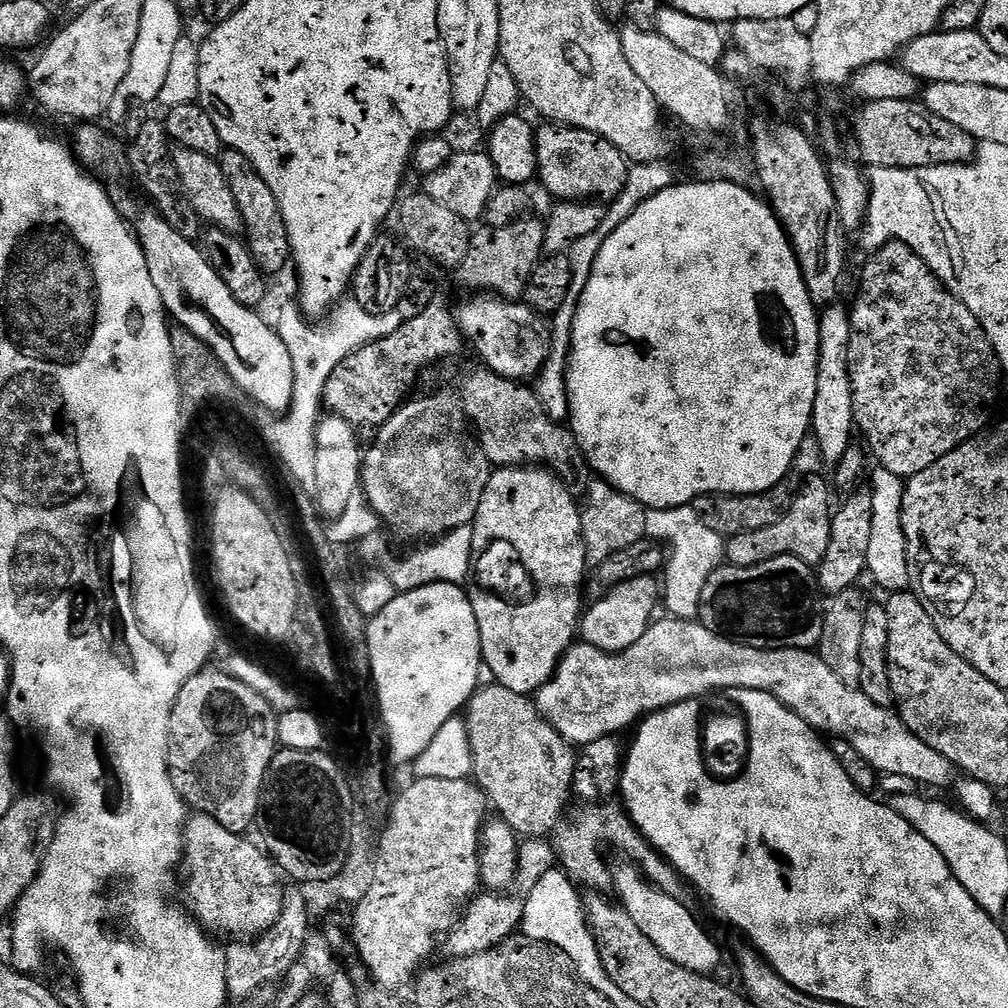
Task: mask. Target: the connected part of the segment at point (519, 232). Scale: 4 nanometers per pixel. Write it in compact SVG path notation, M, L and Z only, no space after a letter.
M525 218L510 226L484 226L478 233L472 234L470 250L466 250L466 258L462 258L458 275L468 288L476 288L477 293L499 296L501 300L519 301L526 290L526 282L530 282L530 274L545 255L544 224L541 221Z

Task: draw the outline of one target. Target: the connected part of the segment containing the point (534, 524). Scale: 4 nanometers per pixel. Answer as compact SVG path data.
M521 466L519 468L496 468L492 473L490 482L486 482L486 490L482 494L482 502L478 502L478 510L472 530L472 555L474 557L474 580L476 576L476 589L470 592L473 604L474 617L481 632L481 654L487 669L492 670L491 679L497 684L506 686L506 690L514 690L514 694L531 697L556 672L560 660L568 653L578 636L578 629L582 619L580 608L580 587L584 584L584 568L589 567L588 550L584 543L582 530L582 508L571 496L569 485L560 477L539 466Z

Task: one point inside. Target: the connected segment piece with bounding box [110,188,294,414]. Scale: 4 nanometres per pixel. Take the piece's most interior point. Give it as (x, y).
(194, 296)

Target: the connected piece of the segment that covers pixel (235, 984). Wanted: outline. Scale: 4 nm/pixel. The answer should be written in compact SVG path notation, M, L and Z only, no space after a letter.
M288 890L284 893L284 905L278 922L269 932L265 932L255 942L236 942L226 955L226 986L229 997L234 1001L248 1000L263 984L283 981L287 972L294 966L303 952L304 943L310 933L310 917L306 902L298 890Z

